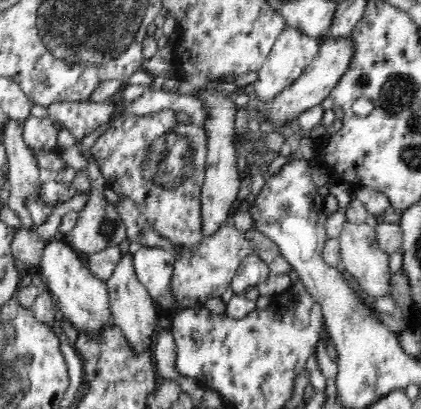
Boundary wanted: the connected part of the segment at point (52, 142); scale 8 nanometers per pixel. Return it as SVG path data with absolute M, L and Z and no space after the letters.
M30 116L23 121L23 140L37 153L52 153L57 148L59 125L51 118Z

